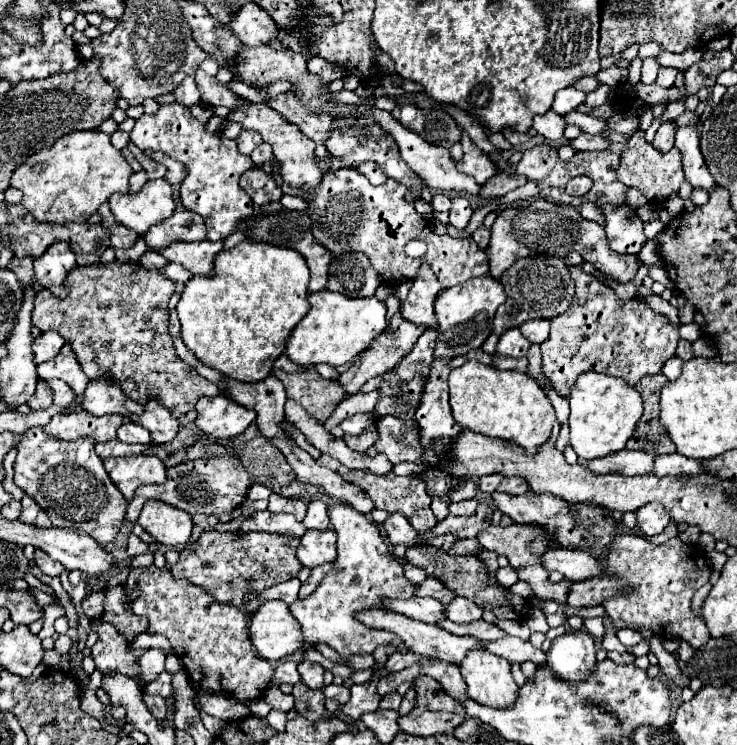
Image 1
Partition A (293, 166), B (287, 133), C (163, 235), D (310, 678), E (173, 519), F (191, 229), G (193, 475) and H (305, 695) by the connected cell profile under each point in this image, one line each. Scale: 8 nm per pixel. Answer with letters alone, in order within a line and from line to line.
A B
C F
D
E
G
H

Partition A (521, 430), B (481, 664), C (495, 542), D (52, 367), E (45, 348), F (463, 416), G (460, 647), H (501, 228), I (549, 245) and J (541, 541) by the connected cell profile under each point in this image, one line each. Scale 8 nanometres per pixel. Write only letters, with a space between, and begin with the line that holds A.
A F
B
C J
D
E
G
H I

